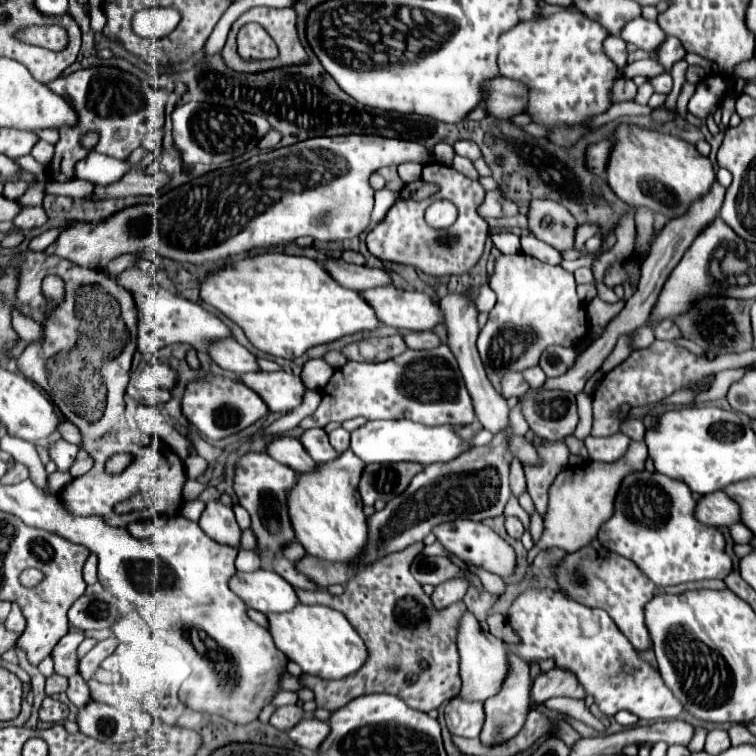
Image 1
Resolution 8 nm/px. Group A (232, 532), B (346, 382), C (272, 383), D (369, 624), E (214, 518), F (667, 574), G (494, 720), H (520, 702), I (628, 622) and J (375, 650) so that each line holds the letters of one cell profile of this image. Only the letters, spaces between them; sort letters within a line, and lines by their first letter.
A E
B
C
D J
F
G H
I

